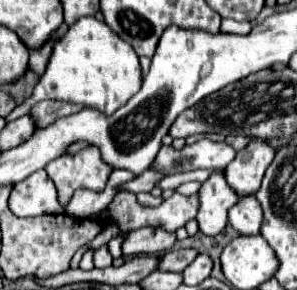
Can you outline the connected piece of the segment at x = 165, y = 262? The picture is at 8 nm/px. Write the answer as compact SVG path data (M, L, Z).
M195 249L167 251L161 255L161 265L157 265L157 269L159 271L183 271L195 257L197 257Z

